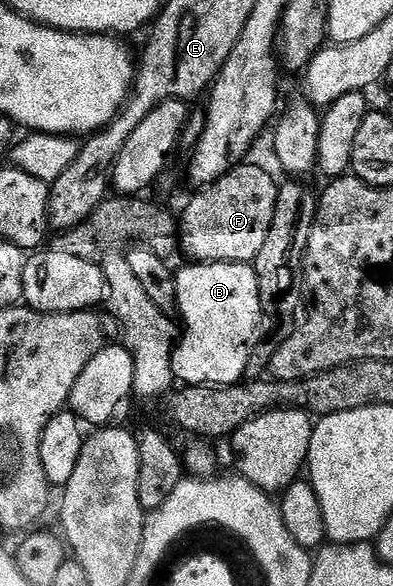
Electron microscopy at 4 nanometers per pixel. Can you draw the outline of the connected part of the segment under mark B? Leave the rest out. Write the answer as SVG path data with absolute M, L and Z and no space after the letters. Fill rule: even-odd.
M245 262L187 264L175 278L175 298L179 301L180 316L187 321L187 335L177 342L177 352L171 356L171 367L176 379L188 386L217 387L242 383L251 350L261 338L259 325L265 322L253 266Z

